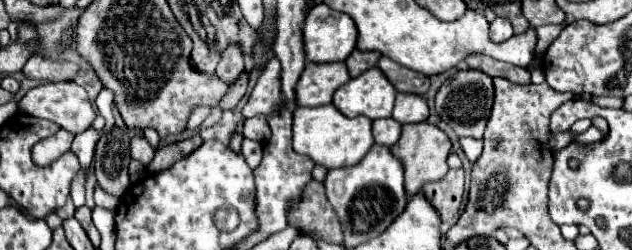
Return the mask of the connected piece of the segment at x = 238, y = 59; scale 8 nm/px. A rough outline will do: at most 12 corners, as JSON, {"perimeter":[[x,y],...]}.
{"perimeter":[[238,44],[222,52],[216,76],[234,84],[244,72],[244,54]]}

